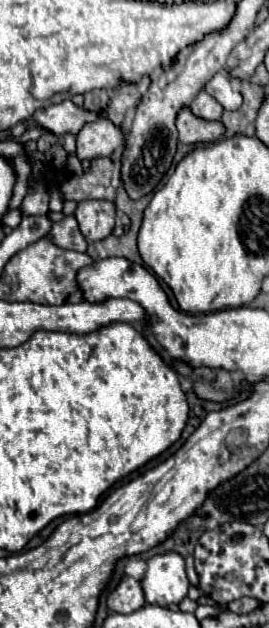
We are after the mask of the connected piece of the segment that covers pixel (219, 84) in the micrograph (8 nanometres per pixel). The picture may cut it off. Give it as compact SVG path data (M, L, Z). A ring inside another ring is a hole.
M217 73L217 75L205 85L205 91L207 91L211 97L215 97L215 99L223 105L223 109L227 109L227 111L237 111L237 109L241 107L241 103L243 103L241 93L231 87L229 77L223 75L223 73Z

